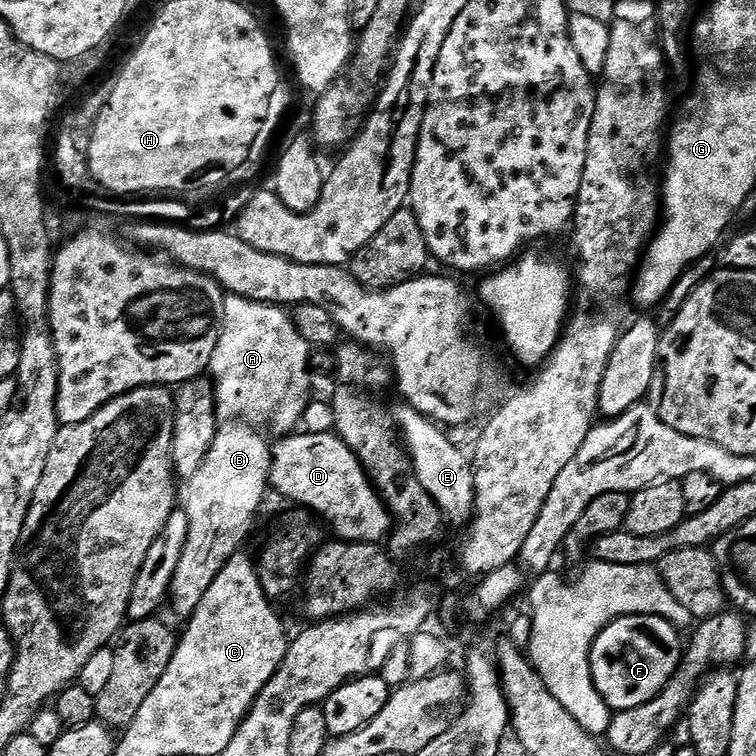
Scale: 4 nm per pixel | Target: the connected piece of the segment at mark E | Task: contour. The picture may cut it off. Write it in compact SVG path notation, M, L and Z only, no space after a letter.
M411 406L396 408L394 415L396 423L402 429L402 439L405 448L408 450L408 457L412 460L414 474L418 474L418 482L422 482L422 487L426 489L426 494L440 507L440 512L449 525L467 525L471 520L473 512L476 510L476 491L474 490L474 470L469 453L464 453L450 437L447 436L445 429L441 425L431 421L427 416L417 412Z

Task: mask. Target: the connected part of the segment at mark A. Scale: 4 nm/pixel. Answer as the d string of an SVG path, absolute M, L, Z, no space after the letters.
M225 295L224 318L210 369L210 379L216 389L217 417L224 422L247 422L253 426L269 424L274 431L280 432L276 434L291 433L303 421L304 412L313 395L312 376L308 373L308 352L310 346L302 334L298 334L292 325L291 315L283 307L259 304L257 300L247 300L241 296Z

